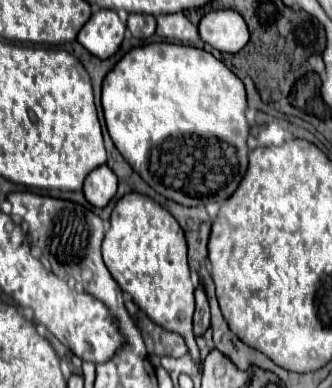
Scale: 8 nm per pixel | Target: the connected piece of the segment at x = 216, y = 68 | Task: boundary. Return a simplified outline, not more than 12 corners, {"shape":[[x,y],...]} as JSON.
{"shape":[[126,53],[102,83],[126,163],[180,205],[248,169],[246,91],[212,53]]}

